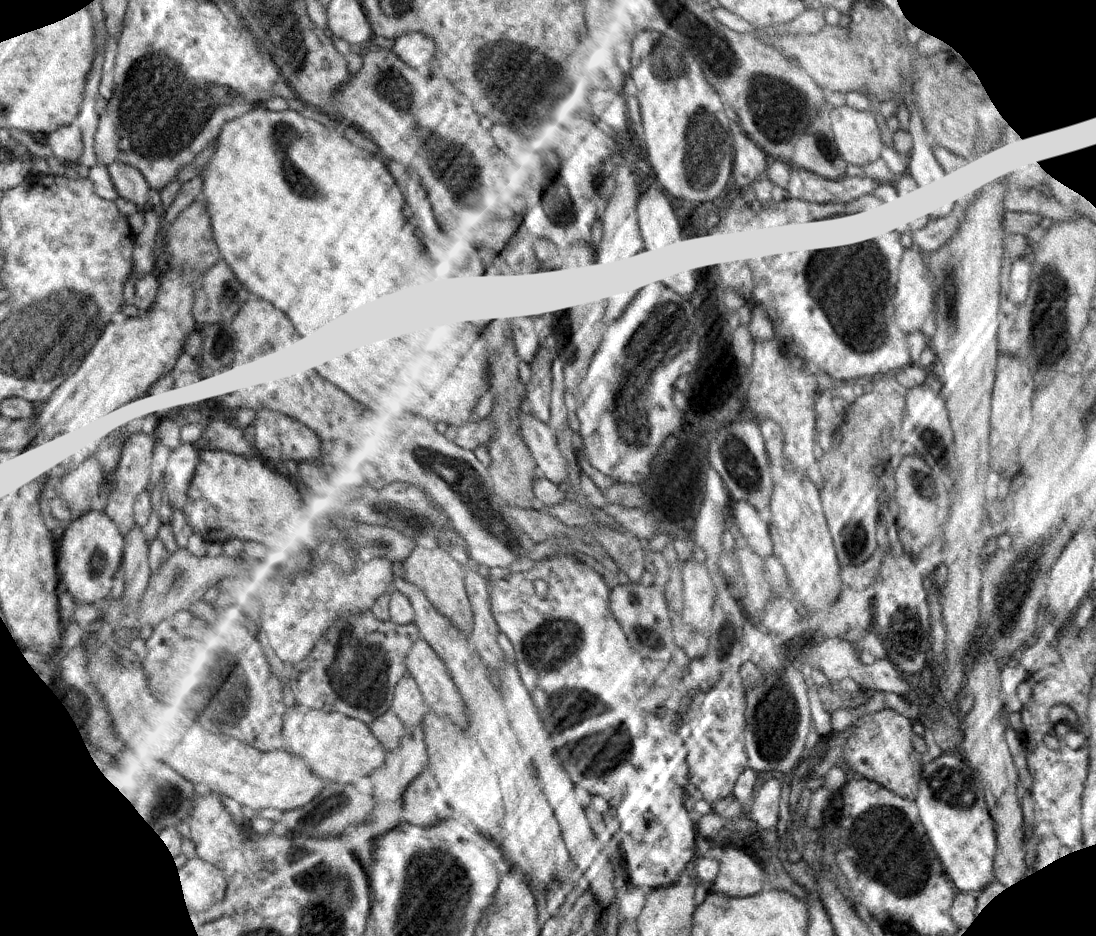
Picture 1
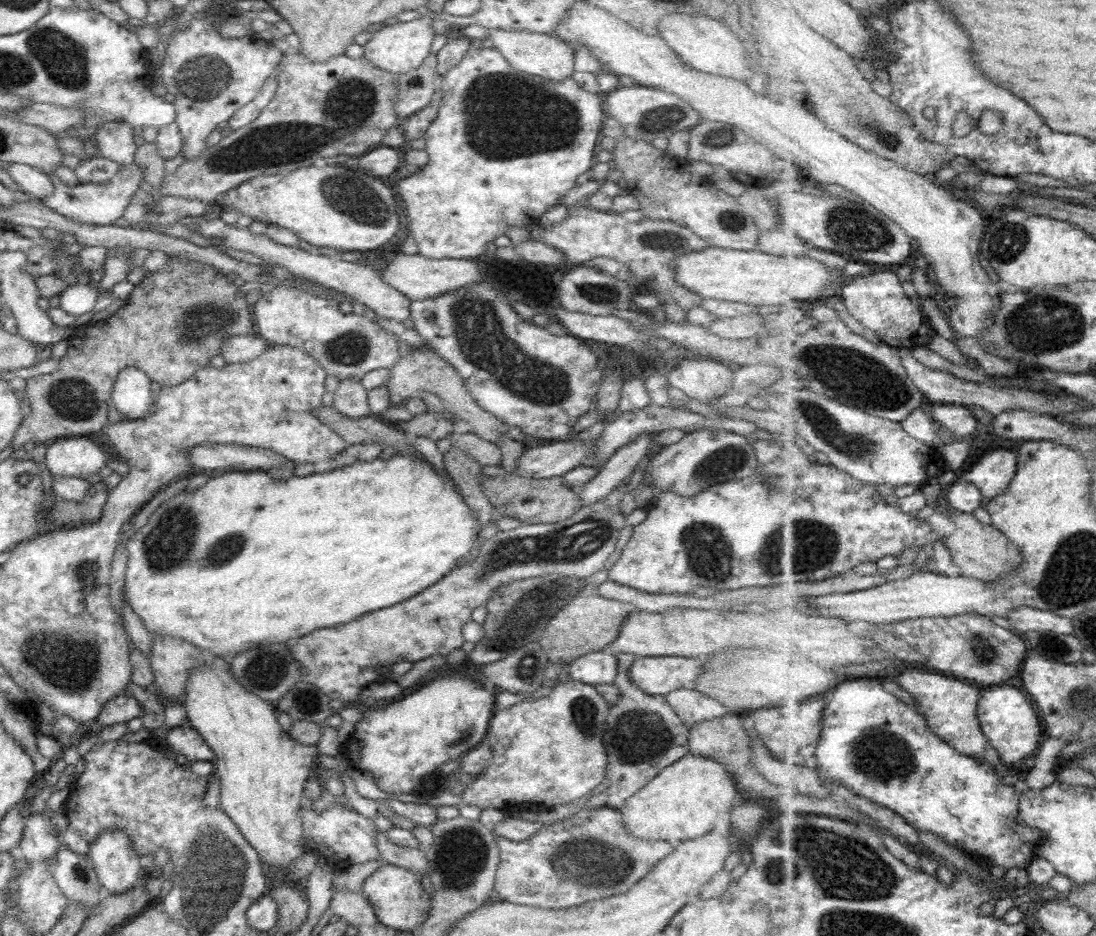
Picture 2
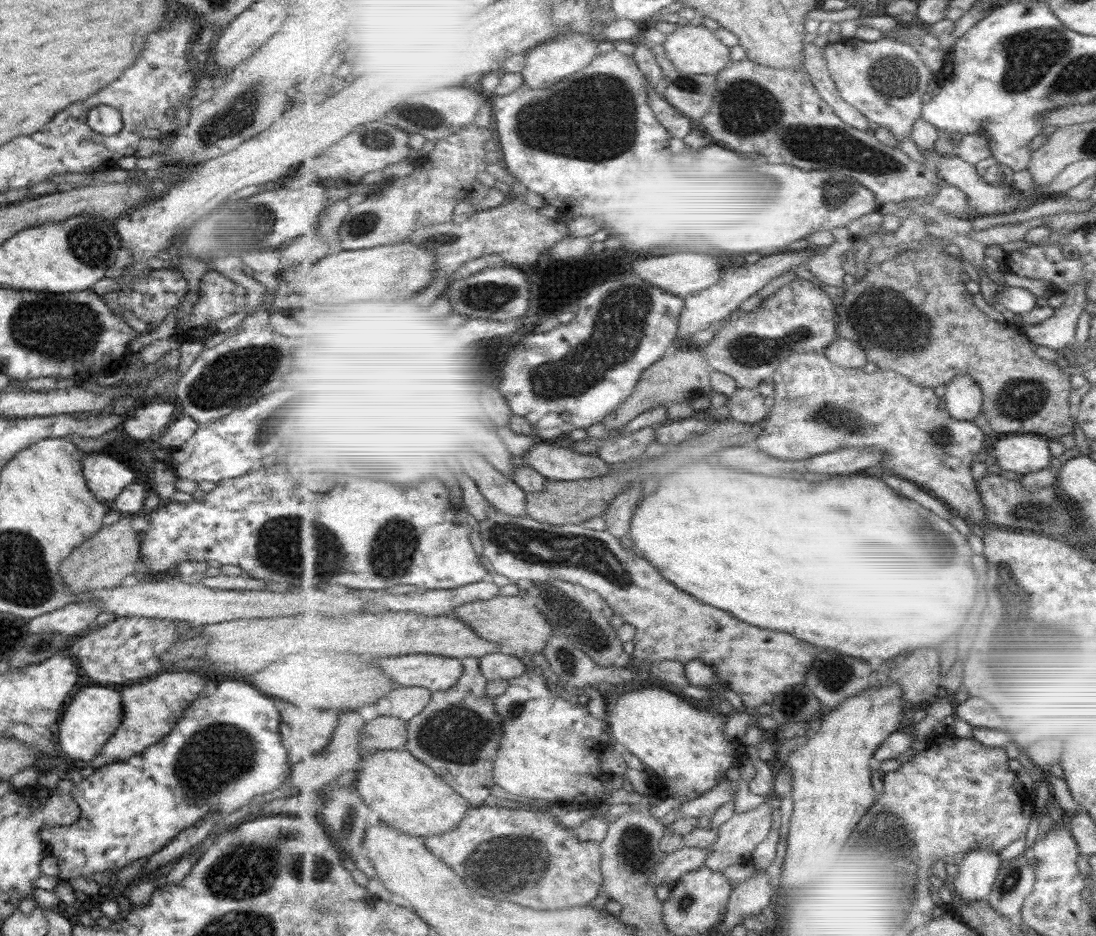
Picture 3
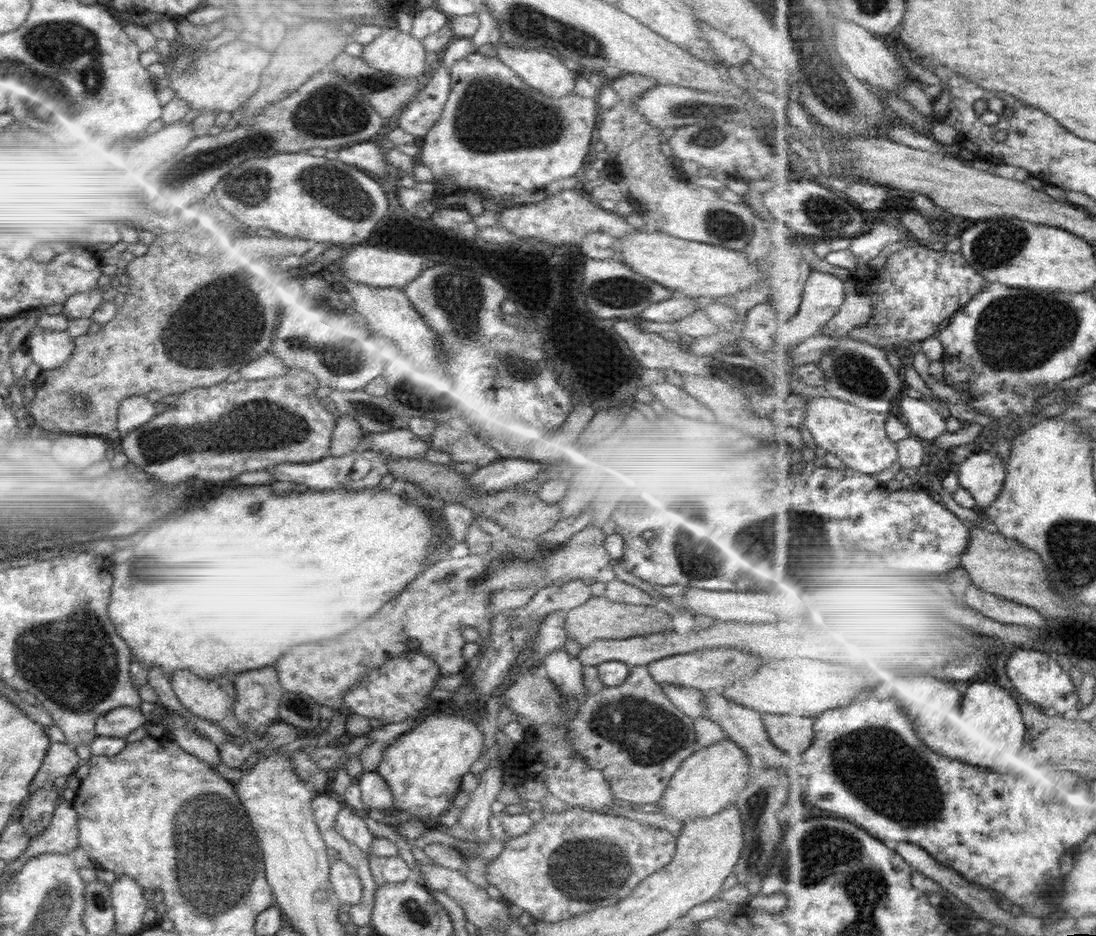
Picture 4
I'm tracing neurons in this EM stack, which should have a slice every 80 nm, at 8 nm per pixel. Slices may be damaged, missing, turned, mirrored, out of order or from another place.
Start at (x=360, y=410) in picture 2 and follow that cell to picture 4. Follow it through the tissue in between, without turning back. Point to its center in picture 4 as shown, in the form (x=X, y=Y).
(x=346, y=437)

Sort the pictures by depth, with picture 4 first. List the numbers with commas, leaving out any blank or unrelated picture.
4, 1, 3, 2

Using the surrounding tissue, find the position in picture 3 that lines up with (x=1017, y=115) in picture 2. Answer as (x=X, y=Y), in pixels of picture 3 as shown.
(x=78, y=115)

